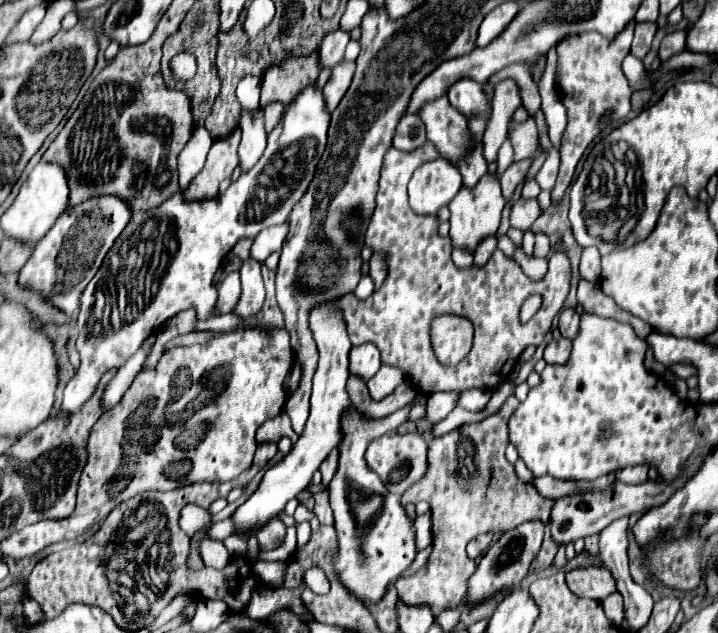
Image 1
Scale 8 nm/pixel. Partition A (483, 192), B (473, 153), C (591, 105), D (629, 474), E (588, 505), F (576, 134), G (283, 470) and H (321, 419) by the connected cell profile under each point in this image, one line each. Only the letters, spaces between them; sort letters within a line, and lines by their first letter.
A
B
C F
D
E
G H

